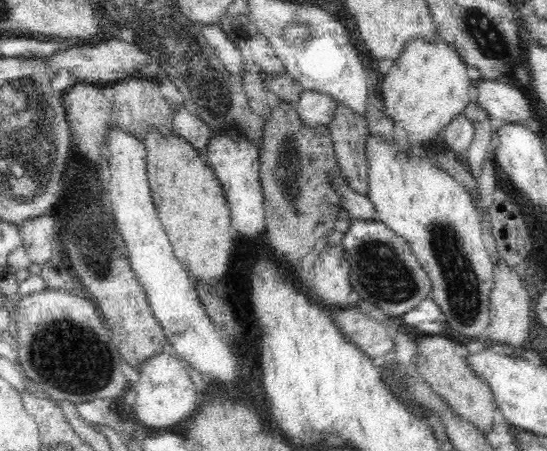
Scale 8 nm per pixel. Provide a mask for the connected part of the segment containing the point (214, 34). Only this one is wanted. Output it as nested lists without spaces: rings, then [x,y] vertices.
[[[220,25],[201,26],[201,33],[227,71],[241,79],[244,75],[245,59],[234,43],[228,39],[228,35],[224,33]]]

